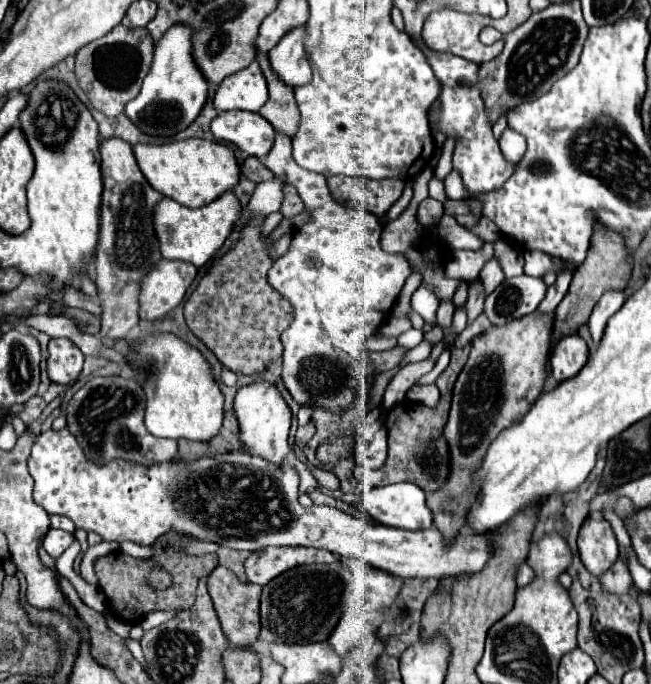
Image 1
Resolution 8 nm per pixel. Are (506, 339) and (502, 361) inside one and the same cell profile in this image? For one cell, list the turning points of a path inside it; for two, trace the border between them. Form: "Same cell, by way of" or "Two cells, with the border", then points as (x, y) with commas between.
Same cell, by way of (507, 359)

